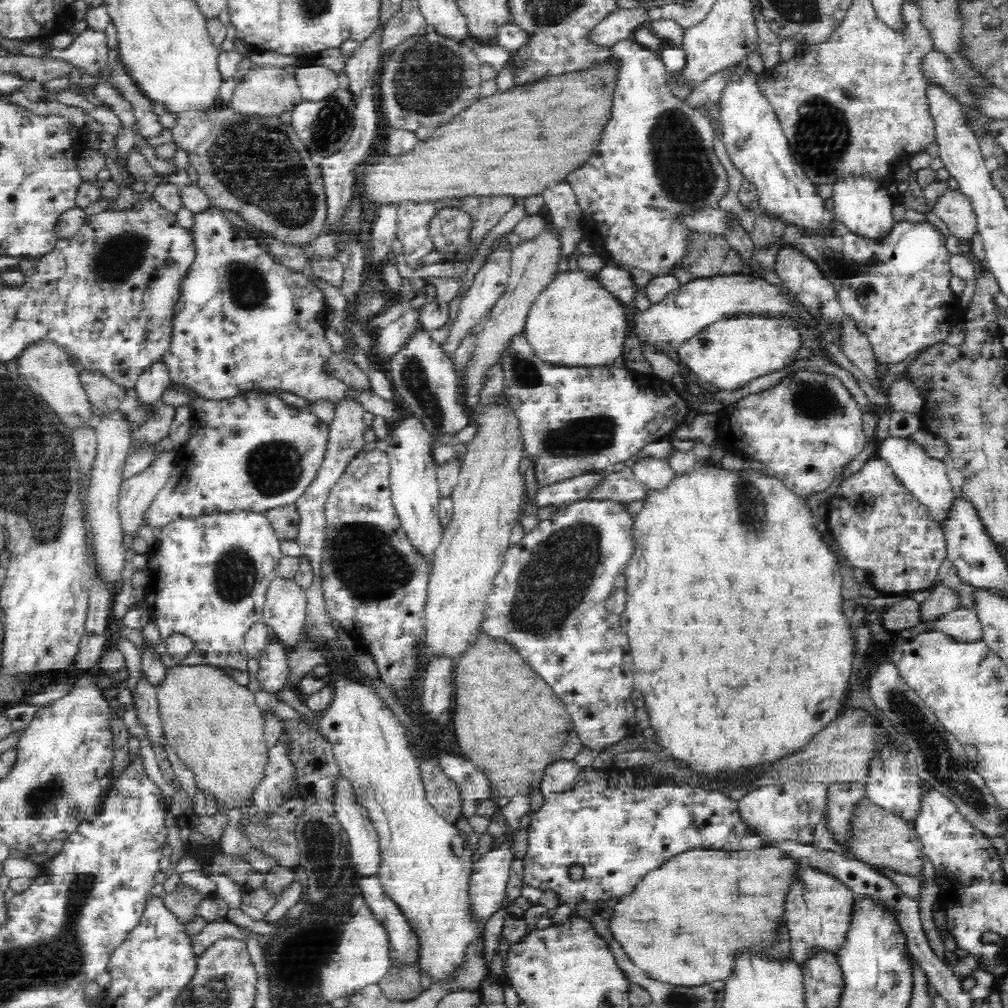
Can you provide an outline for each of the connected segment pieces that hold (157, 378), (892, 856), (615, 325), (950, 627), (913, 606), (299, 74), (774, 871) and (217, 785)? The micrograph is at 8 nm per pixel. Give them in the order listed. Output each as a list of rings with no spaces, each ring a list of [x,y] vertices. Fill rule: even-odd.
[[[157,362],[146,367],[144,372],[137,378],[135,388],[138,395],[138,408],[150,411],[154,406],[161,403],[162,396],[170,386],[168,369],[164,364]]]
[[[866,796],[852,804],[850,816],[844,826],[844,844],[855,858],[874,868],[893,869],[902,875],[912,877],[917,877],[923,868],[922,858],[925,855],[923,844],[913,825],[899,814],[882,808]]]
[[[578,269],[577,271],[564,271],[563,273],[556,274],[551,283],[544,289],[530,304],[528,314],[525,322],[525,333],[527,334],[528,342],[531,344],[531,349],[534,351],[534,356],[541,361],[548,363],[554,367],[566,367],[575,369],[576,367],[602,367],[613,365],[618,357],[623,356],[624,340],[630,330],[627,324],[627,309],[606,287],[600,286],[594,279],[590,279],[590,273]]]
[[[960,606],[939,616],[934,627],[951,634],[958,642],[976,642],[983,638],[979,616],[973,608]]]
[[[910,596],[890,599],[890,609],[881,615],[880,621],[882,622],[885,630],[891,634],[898,632],[905,632],[907,628],[914,628],[918,626],[921,620],[921,604],[916,599]]]
[[[311,62],[295,66],[295,74],[301,92],[301,98],[306,101],[324,100],[339,87],[338,74],[330,66],[316,65]]]
[[[690,848],[668,858],[663,866],[650,870],[640,878],[632,892],[618,897],[618,904],[610,908],[612,916],[608,928],[612,938],[628,954],[628,959],[652,980],[685,987],[722,980],[732,972],[738,948],[766,948],[772,944],[772,932],[782,918],[782,902],[793,872],[795,862],[776,849],[728,851]]]
[[[182,663],[175,667],[170,667],[165,671],[165,676],[162,681],[158,681],[156,684],[156,692],[158,699],[158,716],[160,717],[160,724],[163,730],[164,738],[170,742],[170,746],[174,748],[174,752],[177,753],[178,758],[184,762],[188,770],[191,770],[195,774],[195,782],[198,789],[205,789],[215,796],[215,800],[220,809],[225,808],[238,808],[239,810],[246,807],[253,807],[253,799],[247,800],[254,790],[254,786],[260,782],[262,778],[262,772],[264,772],[264,764],[268,758],[269,752],[266,749],[265,734],[263,731],[265,720],[262,717],[262,710],[256,705],[254,701],[254,693],[248,690],[246,686],[242,686],[229,676],[225,670],[221,670],[220,667],[212,666],[210,664],[191,664]]]

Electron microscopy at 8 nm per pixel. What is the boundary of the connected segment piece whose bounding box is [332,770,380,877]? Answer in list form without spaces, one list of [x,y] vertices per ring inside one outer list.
[[[338,770],[336,778],[332,778],[332,806],[334,817],[338,819],[349,838],[350,854],[356,872],[362,877],[377,875],[380,867],[378,835],[365,806],[358,802],[352,783]]]

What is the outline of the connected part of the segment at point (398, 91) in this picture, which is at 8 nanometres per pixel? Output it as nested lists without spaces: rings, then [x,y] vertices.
[[[431,25],[424,32],[402,38],[397,46],[388,49],[388,54],[382,58],[377,71],[375,100],[380,122],[392,128],[405,128],[413,133],[421,126],[436,128],[450,122],[456,114],[466,110],[480,98],[480,66],[480,60],[464,42],[440,34]]]

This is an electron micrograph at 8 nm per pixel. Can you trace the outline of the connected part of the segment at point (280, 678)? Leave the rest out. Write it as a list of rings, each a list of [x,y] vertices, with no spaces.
[[[270,630],[262,654],[258,658],[260,670],[256,675],[264,691],[275,693],[283,689],[288,673],[288,653],[288,648]]]

